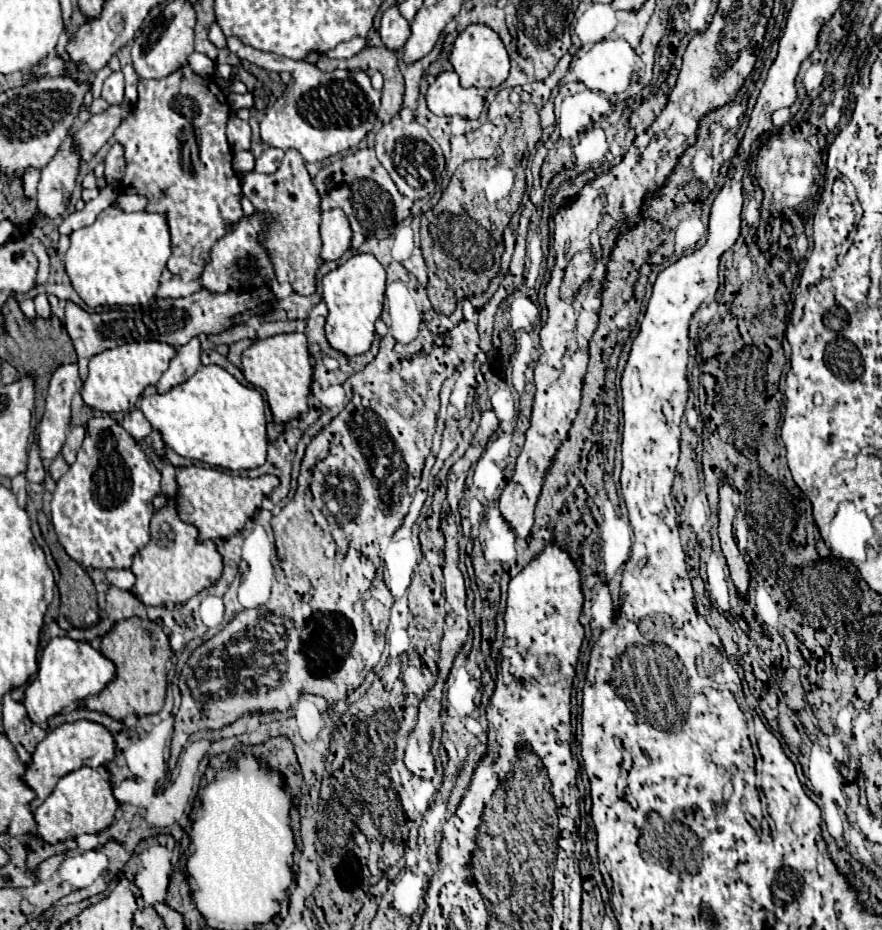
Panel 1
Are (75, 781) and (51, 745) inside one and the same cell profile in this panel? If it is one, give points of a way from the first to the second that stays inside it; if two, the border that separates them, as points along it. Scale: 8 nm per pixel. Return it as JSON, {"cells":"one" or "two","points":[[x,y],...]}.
{"cells":"two","points":[[33,809],[38,808],[38,806],[44,803],[44,800],[54,791],[60,778],[63,778],[66,774],[84,766],[97,769]]}

